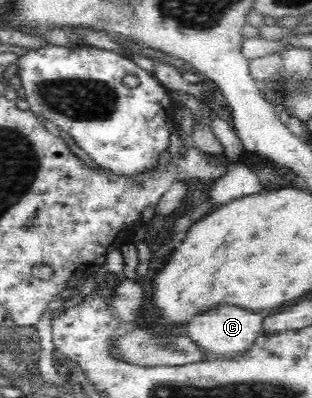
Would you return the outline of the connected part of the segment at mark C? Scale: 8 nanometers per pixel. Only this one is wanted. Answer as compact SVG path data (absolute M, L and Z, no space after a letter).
M219 302L209 307L198 309L185 323L187 333L200 344L200 347L212 351L212 357L238 353L251 347L263 326L265 315L237 304Z

